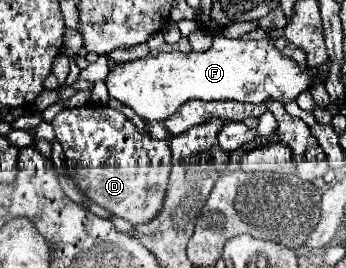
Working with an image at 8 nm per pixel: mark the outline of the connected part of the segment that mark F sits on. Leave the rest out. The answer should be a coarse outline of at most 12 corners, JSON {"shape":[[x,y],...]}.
{"shape":[[270,40],[116,64],[108,94],[146,124],[190,98],[286,104],[316,70]]}

